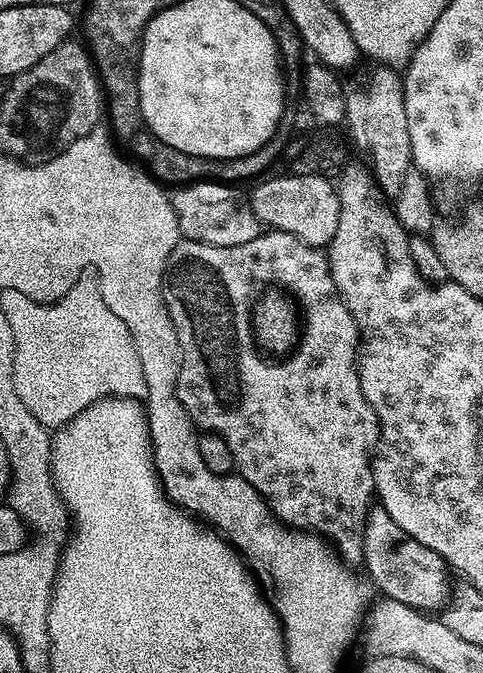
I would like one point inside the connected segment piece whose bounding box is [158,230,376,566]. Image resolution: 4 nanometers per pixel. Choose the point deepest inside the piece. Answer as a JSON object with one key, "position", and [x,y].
{"position":[297,431]}

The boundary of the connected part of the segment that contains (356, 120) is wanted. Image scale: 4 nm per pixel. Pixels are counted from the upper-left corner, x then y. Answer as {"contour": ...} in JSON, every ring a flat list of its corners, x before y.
{"contour":[[387,66,373,67,368,81,361,88,347,93,344,98,344,124,352,144,365,156,381,193,399,193,405,179,404,167,409,167,412,151,410,136,406,130,406,108,402,80,393,69]]}

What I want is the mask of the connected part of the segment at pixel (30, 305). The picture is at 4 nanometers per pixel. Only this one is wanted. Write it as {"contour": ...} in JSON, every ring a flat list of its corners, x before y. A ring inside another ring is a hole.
{"contour":[[84,276,84,280,80,280,80,284,76,286,76,292,72,292,72,296,64,300,64,304,58,304,55,307,38,306,24,296,17,295,17,291,8,291,8,296,4,296,4,310,8,312,8,320,12,320,12,331,16,332,16,353,12,355,12,385,22,404,45,428,60,427,77,416,86,406,92,405,102,397,118,396,140,400,147,395,145,374,142,371,142,362,139,361,137,348,130,341,124,325,120,324,107,308,104,308,104,304,100,304,100,298,96,296,96,288,92,288,92,276]]}

